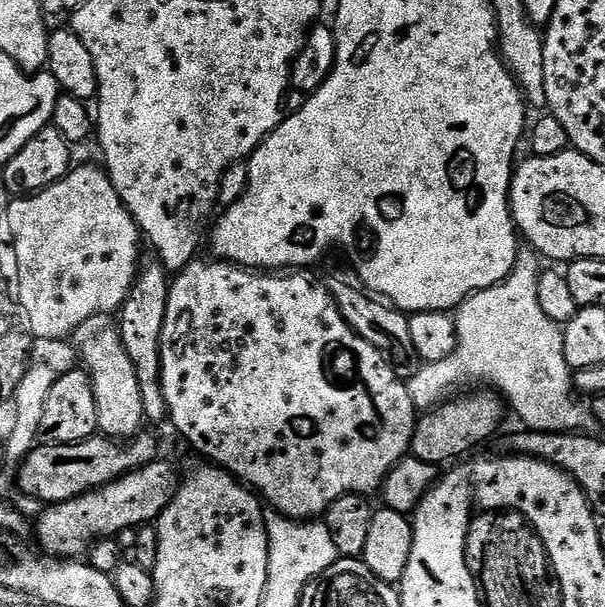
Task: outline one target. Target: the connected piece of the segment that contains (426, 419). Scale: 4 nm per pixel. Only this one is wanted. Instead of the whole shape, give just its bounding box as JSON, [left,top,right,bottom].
[410,392,505,466]

